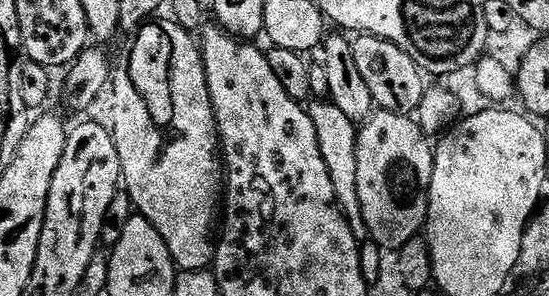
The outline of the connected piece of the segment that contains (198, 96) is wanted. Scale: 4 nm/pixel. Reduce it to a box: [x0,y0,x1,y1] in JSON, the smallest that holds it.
[111,19,223,273]

